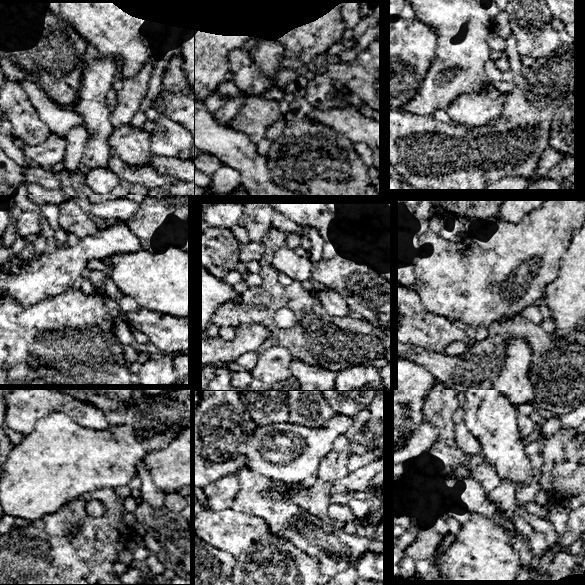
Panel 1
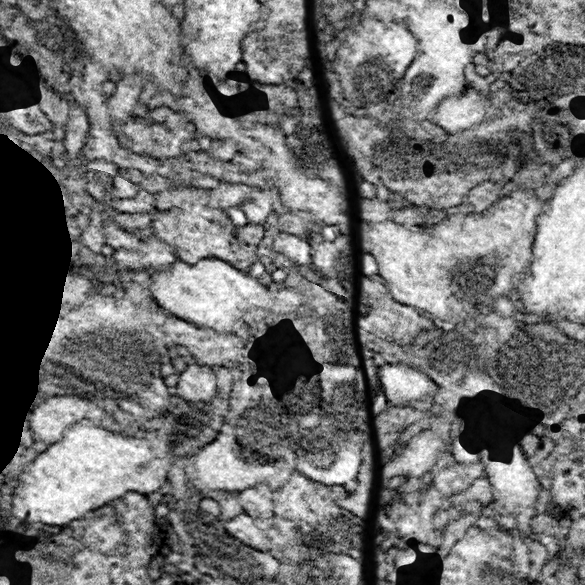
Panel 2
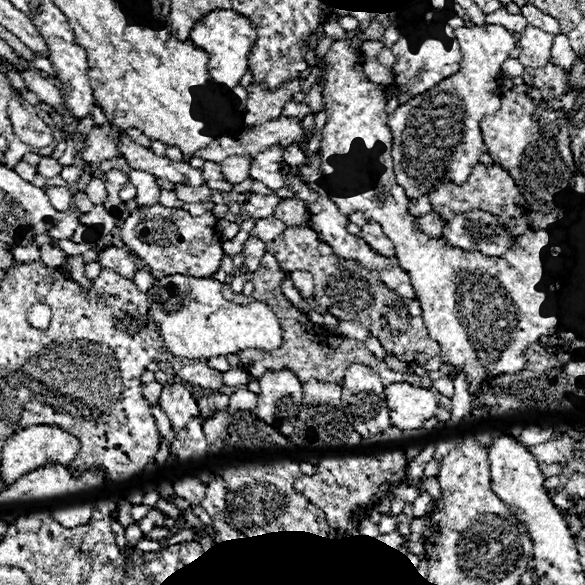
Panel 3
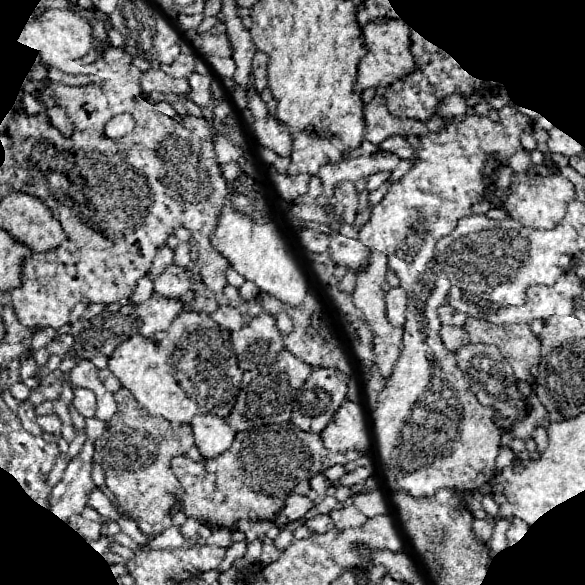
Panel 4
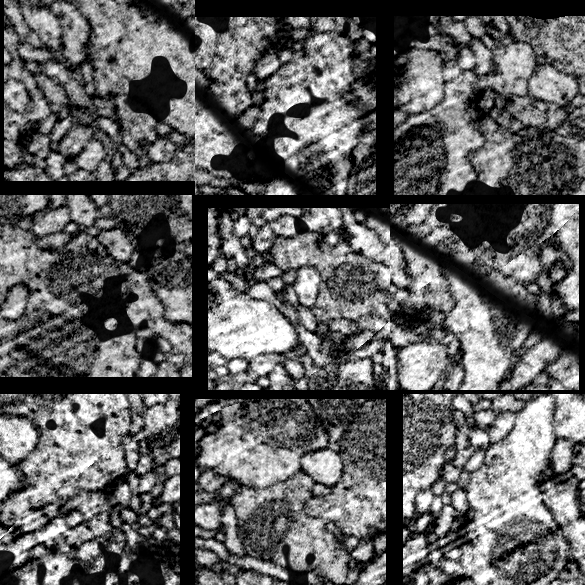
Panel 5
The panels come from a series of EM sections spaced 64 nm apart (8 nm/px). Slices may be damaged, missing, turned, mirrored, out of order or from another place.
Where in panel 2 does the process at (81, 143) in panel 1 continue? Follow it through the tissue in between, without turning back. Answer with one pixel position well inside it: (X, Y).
(76, 129)

